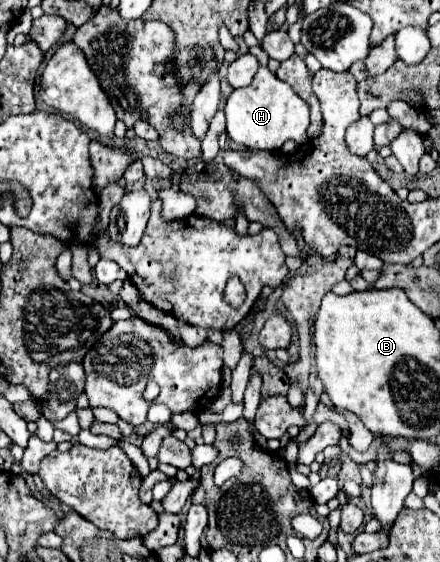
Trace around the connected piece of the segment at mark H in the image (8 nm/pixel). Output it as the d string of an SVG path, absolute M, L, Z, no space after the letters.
M260 67L252 83L238 87L226 99L226 133L230 141L246 145L248 149L278 151L288 139L298 143L308 141L306 129L310 125L310 105L298 97L288 83L282 83L268 67Z

